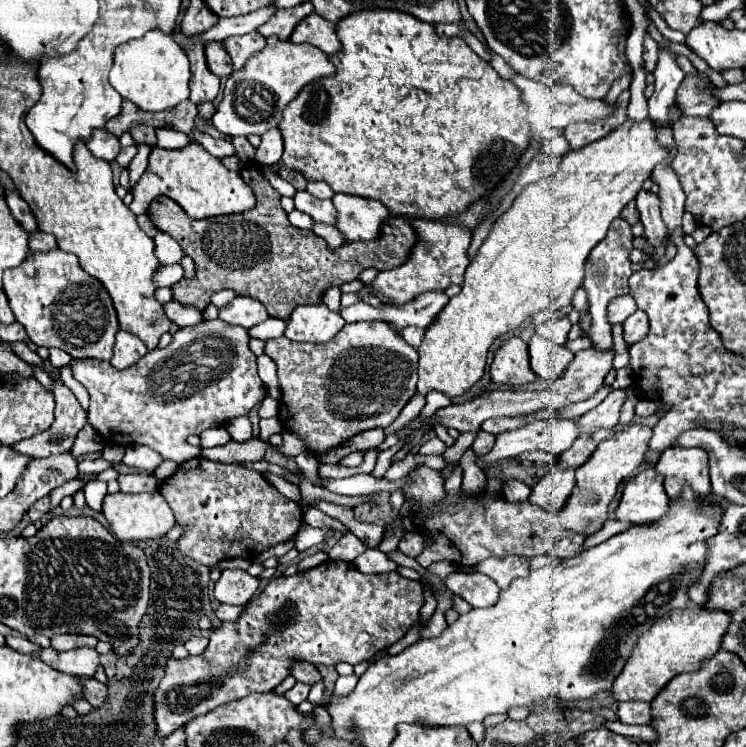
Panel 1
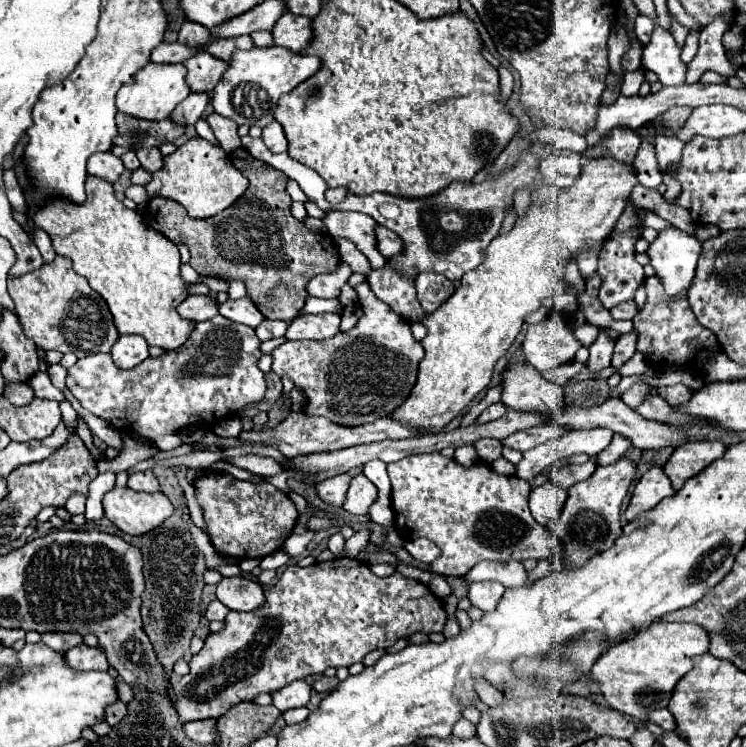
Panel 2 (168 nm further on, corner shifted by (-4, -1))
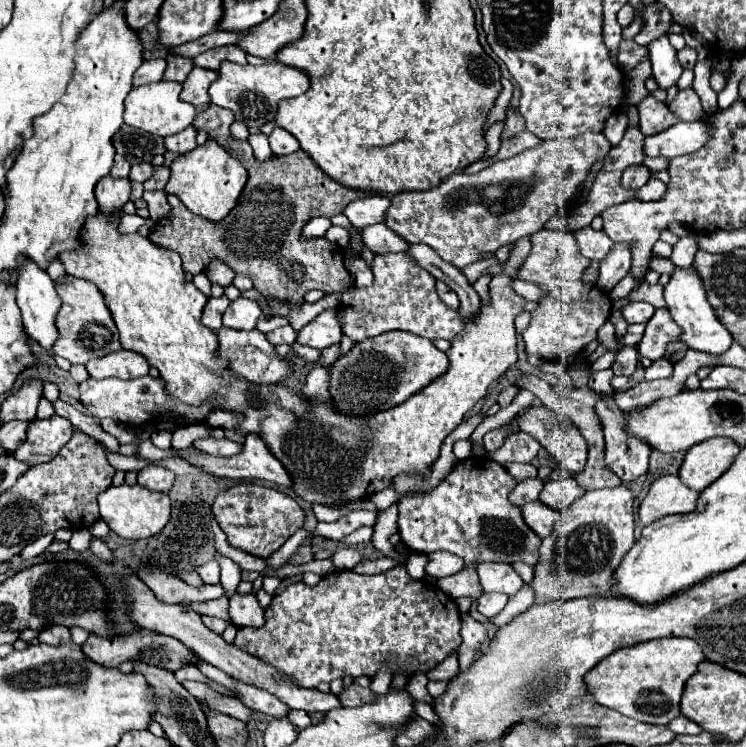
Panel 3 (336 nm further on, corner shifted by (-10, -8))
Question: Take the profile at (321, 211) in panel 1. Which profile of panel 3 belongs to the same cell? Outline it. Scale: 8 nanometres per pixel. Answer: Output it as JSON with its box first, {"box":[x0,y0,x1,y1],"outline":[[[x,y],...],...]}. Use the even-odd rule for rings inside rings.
{"box":[362,222,408,254],"outline":[[[384,222],[372,224],[362,230],[362,242],[368,246],[374,254],[384,254],[384,252],[404,252],[408,248],[408,242],[402,240],[398,234],[388,230]]]}

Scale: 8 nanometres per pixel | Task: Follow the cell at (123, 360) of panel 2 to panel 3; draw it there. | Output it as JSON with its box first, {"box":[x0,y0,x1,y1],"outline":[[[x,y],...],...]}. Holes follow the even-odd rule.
{"box":[86,350,150,380],"outline":[[[120,350],[120,352],[112,352],[112,354],[106,354],[104,358],[98,358],[98,360],[90,360],[86,364],[88,368],[88,374],[94,376],[94,378],[122,378],[122,380],[128,380],[128,378],[140,378],[140,376],[146,376],[150,366],[148,362],[144,362],[138,352],[128,352],[128,350]]]}

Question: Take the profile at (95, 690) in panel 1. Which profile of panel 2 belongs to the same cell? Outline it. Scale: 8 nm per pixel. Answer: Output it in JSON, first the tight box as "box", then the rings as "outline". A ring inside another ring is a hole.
{"box":[106,701,128,727],"outline":[[[116,701],[114,705],[110,705],[110,709],[106,709],[106,721],[108,725],[116,727],[124,717],[128,715],[128,707],[122,701]]]}

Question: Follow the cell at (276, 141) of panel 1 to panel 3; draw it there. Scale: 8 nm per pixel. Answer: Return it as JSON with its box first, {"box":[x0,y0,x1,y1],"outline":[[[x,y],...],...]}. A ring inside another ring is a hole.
{"box":[268,126,300,156],"outline":[[[276,126],[268,138],[270,138],[270,148],[276,156],[284,156],[284,154],[292,154],[292,152],[300,150],[298,142],[280,126]]]}

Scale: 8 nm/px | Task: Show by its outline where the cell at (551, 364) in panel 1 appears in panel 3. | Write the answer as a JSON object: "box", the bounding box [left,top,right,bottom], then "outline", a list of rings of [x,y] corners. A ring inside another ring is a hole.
{"box":[520,230,612,360],"outline":[[[540,230],[532,236],[532,252],[528,254],[520,278],[536,282],[544,288],[544,298],[528,328],[522,332],[526,342],[526,352],[540,360],[564,360],[578,356],[592,340],[596,340],[598,328],[608,320],[612,302],[606,292],[596,286],[582,284],[582,272],[590,264],[578,250],[576,238],[572,232]]]}

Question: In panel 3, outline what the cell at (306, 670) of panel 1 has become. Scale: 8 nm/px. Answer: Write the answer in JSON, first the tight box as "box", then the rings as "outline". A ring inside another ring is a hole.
{"box":[338,684,374,706],"outline":[[[352,684],[338,694],[338,700],[342,706],[362,706],[362,704],[374,700],[374,692],[370,688],[362,688],[358,684]]]}

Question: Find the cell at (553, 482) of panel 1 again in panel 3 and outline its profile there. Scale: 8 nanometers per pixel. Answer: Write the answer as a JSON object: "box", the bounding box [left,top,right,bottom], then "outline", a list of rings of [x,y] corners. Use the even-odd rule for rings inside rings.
{"box":[522,500,560,538],"outline":[[[536,500],[536,502],[526,504],[526,506],[522,508],[522,516],[524,516],[526,524],[528,524],[540,538],[546,538],[546,536],[552,532],[556,520],[560,518],[560,512],[556,512],[554,508],[548,508],[548,506],[540,504],[540,500]]]}

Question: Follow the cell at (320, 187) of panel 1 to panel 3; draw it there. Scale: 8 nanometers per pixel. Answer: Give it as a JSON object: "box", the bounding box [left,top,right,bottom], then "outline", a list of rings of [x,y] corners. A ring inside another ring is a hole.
{"box":[342,194,390,230],"outline":[[[374,194],[374,196],[366,196],[350,202],[342,214],[350,220],[352,226],[362,230],[364,226],[384,222],[384,212],[388,206],[390,206],[390,198]]]}

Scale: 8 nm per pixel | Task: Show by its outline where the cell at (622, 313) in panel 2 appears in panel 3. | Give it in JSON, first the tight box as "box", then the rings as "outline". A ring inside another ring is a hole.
{"box":[622,302,654,324],"outline":[[[630,302],[622,312],[624,312],[624,318],[626,318],[628,324],[648,322],[654,314],[654,306],[646,304],[646,302]]]}

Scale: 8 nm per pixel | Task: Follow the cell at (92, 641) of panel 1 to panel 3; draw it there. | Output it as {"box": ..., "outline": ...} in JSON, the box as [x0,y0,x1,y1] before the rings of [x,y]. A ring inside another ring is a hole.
{"box":[38,624,70,646],"outline":[[[56,624],[56,626],[50,626],[50,628],[42,630],[42,632],[38,634],[38,640],[44,642],[44,644],[50,644],[50,646],[68,644],[68,642],[70,642],[70,630]]]}

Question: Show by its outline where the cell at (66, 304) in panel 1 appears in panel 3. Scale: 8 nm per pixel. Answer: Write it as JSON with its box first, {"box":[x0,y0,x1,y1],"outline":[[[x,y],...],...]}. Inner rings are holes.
{"box":[52,274,122,364],"outline":[[[68,274],[64,282],[56,282],[56,292],[62,298],[62,306],[56,316],[58,340],[52,348],[56,356],[62,356],[72,364],[86,364],[92,358],[102,358],[122,348],[110,310],[106,308],[104,298],[94,284]]]}

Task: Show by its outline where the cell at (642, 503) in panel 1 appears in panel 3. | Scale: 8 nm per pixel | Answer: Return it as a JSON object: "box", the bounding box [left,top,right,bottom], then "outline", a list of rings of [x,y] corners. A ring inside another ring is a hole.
{"box":[638,474,698,526],"outline":[[[666,474],[652,482],[646,498],[638,508],[638,518],[642,526],[652,524],[654,520],[668,514],[686,514],[696,506],[698,494],[686,488],[678,476]]]}

